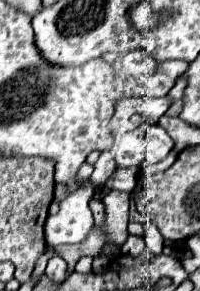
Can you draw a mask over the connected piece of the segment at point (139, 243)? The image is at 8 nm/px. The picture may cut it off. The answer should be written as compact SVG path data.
M129 235L125 245L121 247L121 253L123 255L138 255L146 249L146 244L143 236Z

